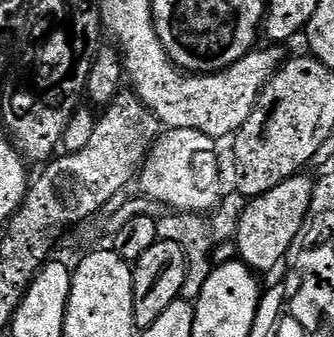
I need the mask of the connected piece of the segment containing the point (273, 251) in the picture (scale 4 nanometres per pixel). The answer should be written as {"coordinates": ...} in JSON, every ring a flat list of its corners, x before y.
{"coordinates":[[301,172,292,179,286,179,280,186,264,194,253,197,246,207,244,214,241,216,239,228,236,232,234,245,238,252,237,257,242,263,247,264,255,272,263,274,274,269,278,264,285,261,285,257,291,244,296,238,300,237,303,227,306,225,310,213,310,201,312,200,313,181,306,176,307,173]]}

